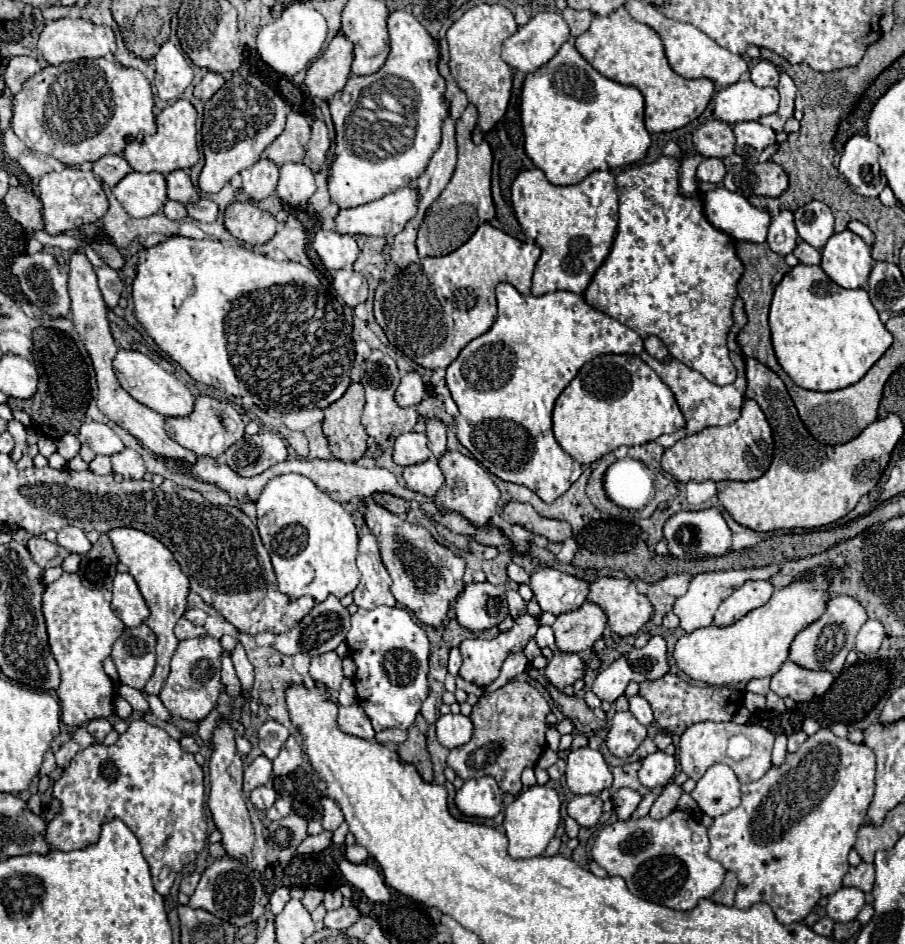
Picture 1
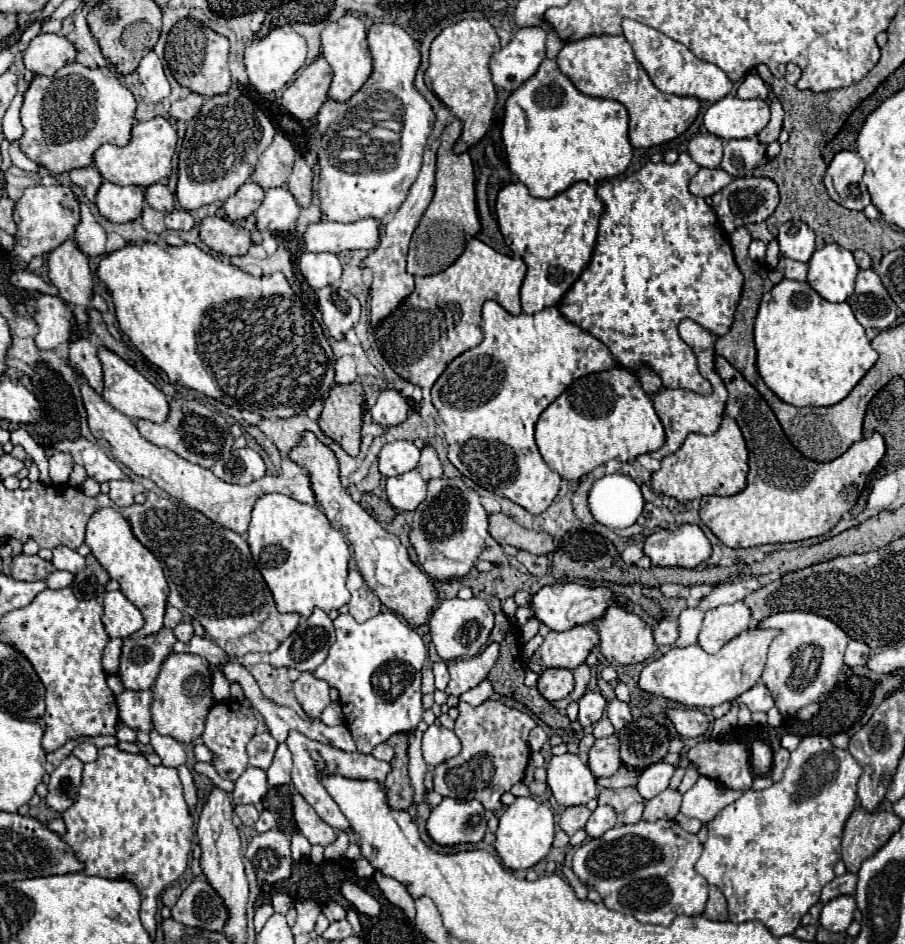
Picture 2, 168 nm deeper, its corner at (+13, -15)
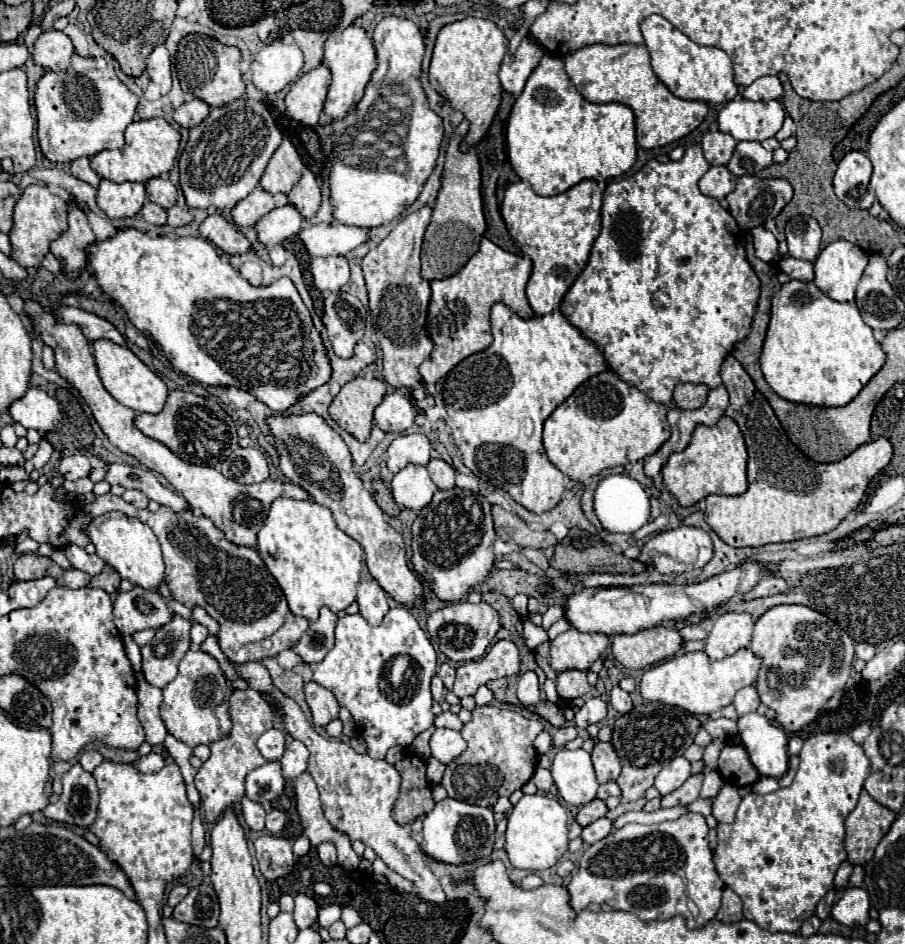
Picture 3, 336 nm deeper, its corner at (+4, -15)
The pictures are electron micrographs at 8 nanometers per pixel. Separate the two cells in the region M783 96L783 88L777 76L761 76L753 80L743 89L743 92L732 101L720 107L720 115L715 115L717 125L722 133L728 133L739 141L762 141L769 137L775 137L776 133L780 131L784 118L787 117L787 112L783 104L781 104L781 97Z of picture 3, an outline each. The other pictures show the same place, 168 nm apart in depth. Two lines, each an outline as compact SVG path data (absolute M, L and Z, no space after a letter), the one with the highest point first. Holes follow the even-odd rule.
M761 76L743 89L741 96L749 101L781 100L783 88L777 76Z
M738 95L720 107L717 125L722 133L728 133L739 141L762 141L775 137L780 131L787 112L781 100L749 101Z

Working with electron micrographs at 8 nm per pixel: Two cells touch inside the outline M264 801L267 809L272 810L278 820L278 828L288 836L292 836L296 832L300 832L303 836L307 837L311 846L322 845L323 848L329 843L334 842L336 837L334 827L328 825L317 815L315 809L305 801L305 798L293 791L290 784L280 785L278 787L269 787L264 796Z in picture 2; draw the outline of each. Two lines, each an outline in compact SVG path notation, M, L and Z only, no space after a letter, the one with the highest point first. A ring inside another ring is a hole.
M290 784L280 785L278 787L269 787L264 796L267 809L272 810L278 820L278 828L288 836L298 832L295 818L293 815L292 796L293 788Z
M294 792L292 806L298 832L307 837L311 846L322 845L324 848L334 842L334 827L325 823L299 793Z

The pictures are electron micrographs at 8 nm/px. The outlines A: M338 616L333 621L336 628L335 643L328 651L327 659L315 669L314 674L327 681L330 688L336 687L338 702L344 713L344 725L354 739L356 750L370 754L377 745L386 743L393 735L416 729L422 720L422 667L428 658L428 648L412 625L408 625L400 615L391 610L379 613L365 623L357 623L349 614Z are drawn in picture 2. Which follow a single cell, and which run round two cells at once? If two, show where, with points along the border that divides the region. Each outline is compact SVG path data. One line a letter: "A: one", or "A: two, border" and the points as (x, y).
A: one

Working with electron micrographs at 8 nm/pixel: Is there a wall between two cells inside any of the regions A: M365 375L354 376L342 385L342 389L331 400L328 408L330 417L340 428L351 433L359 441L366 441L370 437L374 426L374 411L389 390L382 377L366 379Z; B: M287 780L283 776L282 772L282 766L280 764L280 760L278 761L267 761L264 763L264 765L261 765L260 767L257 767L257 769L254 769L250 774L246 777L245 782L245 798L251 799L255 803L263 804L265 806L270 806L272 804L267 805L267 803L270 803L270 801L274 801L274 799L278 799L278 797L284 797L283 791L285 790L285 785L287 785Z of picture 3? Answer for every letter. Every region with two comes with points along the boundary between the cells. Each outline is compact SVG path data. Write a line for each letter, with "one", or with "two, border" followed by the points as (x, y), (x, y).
A: one
B: one

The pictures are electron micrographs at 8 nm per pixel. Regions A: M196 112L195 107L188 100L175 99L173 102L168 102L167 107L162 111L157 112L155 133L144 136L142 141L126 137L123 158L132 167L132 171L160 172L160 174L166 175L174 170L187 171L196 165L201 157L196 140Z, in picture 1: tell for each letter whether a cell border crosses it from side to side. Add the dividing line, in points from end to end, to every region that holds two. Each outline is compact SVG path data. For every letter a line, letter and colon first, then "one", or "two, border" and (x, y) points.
A: one

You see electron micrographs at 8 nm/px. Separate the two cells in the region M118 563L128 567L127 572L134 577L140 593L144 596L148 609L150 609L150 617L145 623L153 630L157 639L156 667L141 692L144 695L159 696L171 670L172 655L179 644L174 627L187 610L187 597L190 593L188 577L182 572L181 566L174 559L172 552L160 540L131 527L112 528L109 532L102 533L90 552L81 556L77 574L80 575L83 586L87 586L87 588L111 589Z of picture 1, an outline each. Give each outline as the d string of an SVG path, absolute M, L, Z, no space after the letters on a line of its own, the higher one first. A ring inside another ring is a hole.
M131 527L112 528L107 532L107 536L112 541L119 563L128 567L127 572L134 577L140 593L144 596L148 609L150 609L150 617L145 623L153 630L157 639L156 667L141 692L144 695L159 696L171 670L172 655L179 644L174 627L187 610L187 597L190 593L188 577L182 572L181 566L174 559L172 552L155 536Z
M102 533L87 554L81 556L79 570L83 586L96 589L113 588L119 559L107 533Z

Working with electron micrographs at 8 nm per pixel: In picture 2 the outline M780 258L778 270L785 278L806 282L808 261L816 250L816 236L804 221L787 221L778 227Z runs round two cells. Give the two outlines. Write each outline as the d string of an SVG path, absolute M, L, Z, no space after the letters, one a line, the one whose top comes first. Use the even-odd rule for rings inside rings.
M787 221L778 227L776 241L780 256L808 263L816 250L816 236L804 221Z
M780 256L778 270L785 278L799 282L806 282L808 277L808 263L795 261L788 257Z

